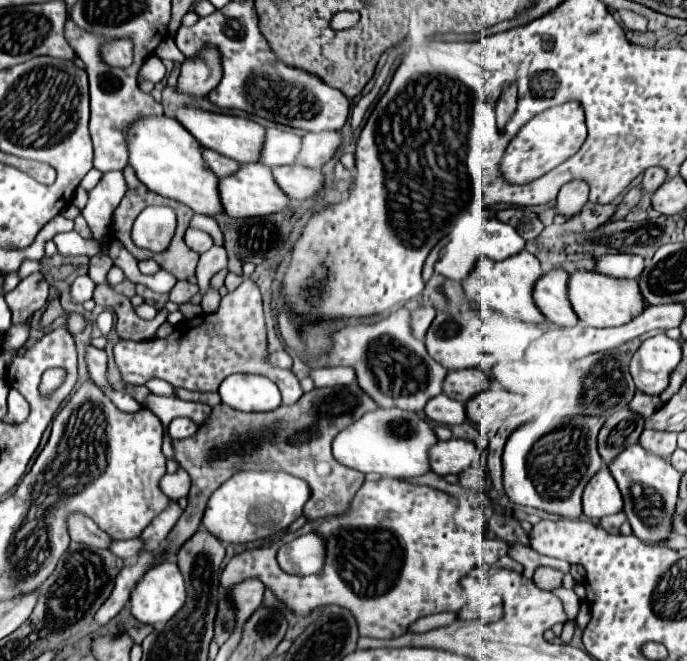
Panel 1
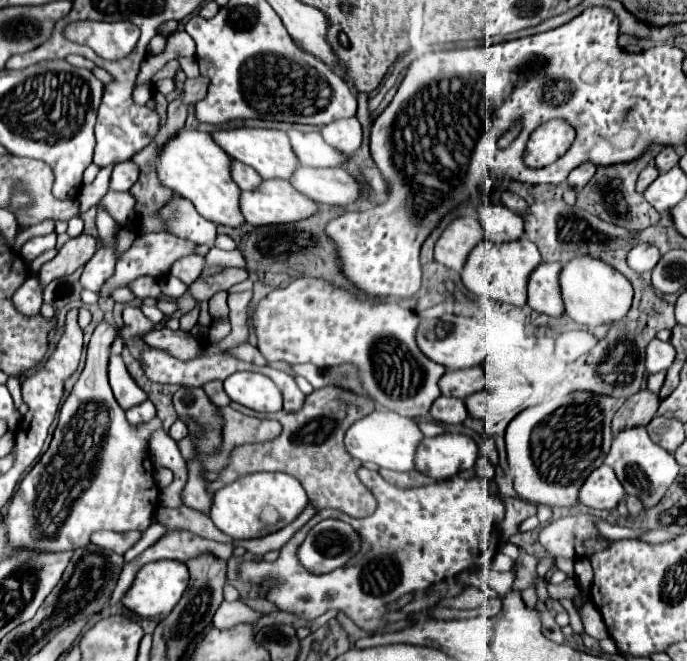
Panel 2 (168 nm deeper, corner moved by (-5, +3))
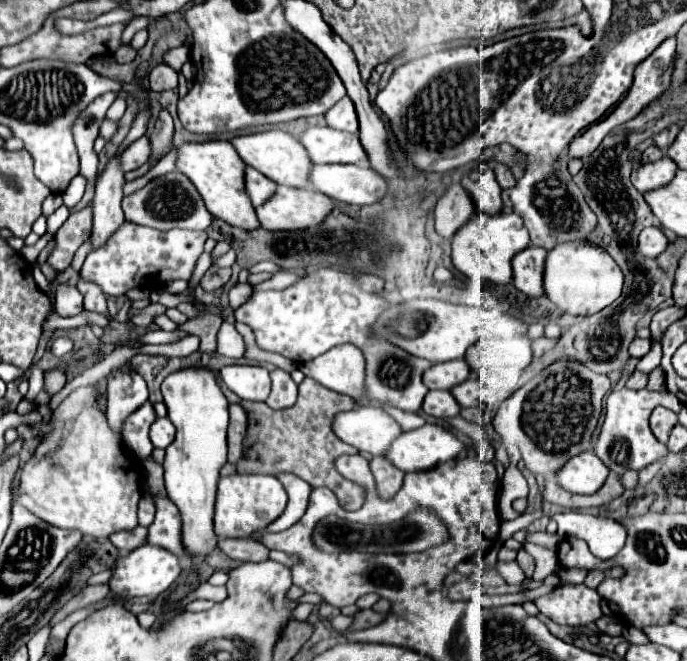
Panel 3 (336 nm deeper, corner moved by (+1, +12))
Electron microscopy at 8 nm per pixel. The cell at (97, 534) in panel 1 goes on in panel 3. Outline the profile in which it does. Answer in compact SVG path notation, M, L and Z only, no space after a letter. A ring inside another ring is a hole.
M136 526L134 530L122 530L122 532L114 532L110 534L110 542L122 552L122 554L128 554L132 552L134 548L142 546L146 542L146 536L148 536L148 528L144 526Z

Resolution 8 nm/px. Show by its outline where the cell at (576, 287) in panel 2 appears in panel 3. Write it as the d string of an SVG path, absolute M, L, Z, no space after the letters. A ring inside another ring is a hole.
M564 242L546 258L546 296L572 316L592 316L610 306L622 292L622 270L604 248L590 242Z

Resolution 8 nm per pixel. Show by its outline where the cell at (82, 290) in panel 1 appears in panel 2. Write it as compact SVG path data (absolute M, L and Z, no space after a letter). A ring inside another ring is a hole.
M116 241L110 245L100 245L82 271L80 277L82 287L90 291L98 291L100 285L112 275L114 265L116 265Z

